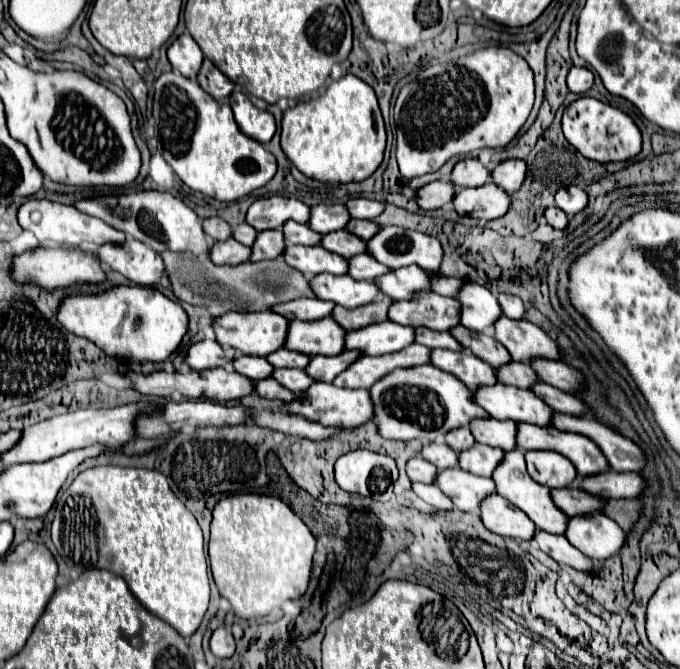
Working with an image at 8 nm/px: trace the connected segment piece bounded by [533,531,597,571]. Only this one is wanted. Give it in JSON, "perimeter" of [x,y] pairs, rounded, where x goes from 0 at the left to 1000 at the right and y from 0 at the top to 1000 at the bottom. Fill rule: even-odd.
{"perimeter":[[[787,794],[784,809],[793,815],[793,821],[799,827],[813,833],[825,845],[837,845],[837,848],[851,851],[851,854],[875,854],[878,851],[878,842],[872,836],[860,833],[851,821],[846,821],[831,806],[831,800],[813,800],[813,797],[804,797],[804,794]]]}

